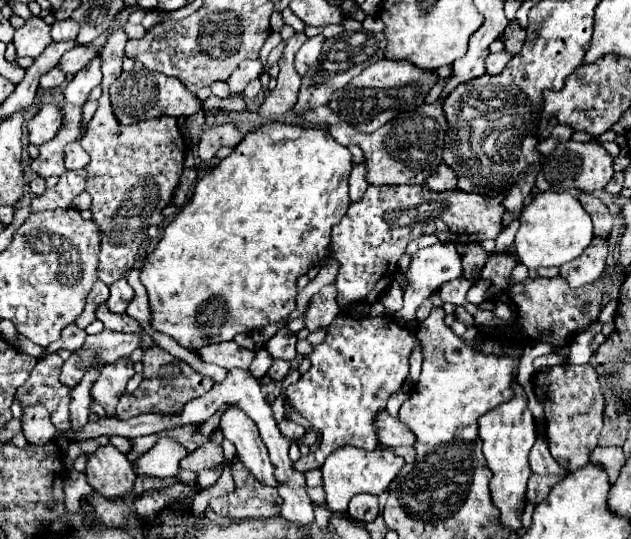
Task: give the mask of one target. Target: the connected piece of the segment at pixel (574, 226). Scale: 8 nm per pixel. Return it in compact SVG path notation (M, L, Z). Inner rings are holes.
M540 192L532 198L528 206L524 206L520 214L520 230L514 240L512 252L516 252L518 260L528 268L540 266L562 266L578 258L584 248L588 248L592 234L592 220L588 212L580 206L580 202L568 192Z

